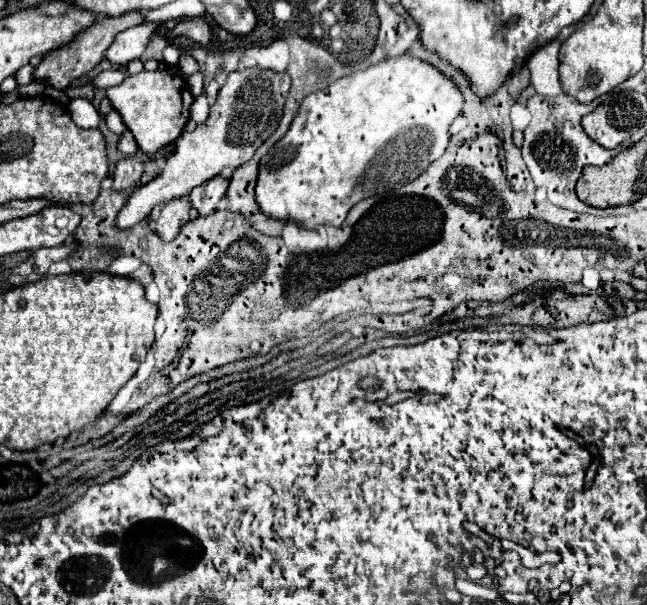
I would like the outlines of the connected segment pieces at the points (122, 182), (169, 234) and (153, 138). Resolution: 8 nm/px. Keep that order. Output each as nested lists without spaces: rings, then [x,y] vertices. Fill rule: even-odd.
[[[136,153],[130,159],[122,159],[116,165],[116,171],[112,175],[112,179],[114,179],[112,189],[114,191],[130,191],[144,173],[144,161],[146,161],[146,157],[142,153]]]
[[[180,197],[180,201],[170,201],[168,205],[162,207],[160,217],[154,223],[154,231],[158,233],[158,237],[162,241],[172,241],[180,227],[188,221],[190,213],[190,205],[188,205],[188,197]]]
[[[168,69],[142,71],[138,75],[130,75],[120,85],[108,87],[106,95],[112,107],[122,115],[126,127],[134,133],[138,147],[148,153],[154,153],[156,149],[176,141],[186,121],[190,119],[190,105],[194,101],[186,79],[176,71]]]

